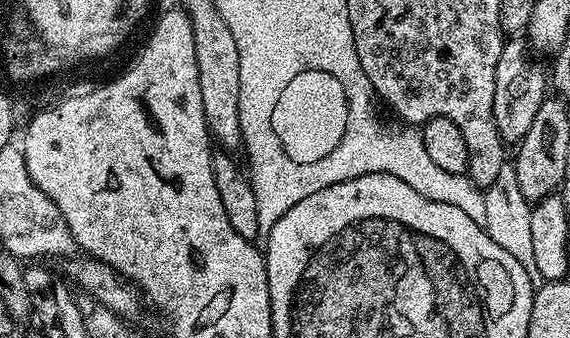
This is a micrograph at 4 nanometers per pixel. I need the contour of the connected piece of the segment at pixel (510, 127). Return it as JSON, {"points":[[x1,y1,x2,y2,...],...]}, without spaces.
{"points":[[507,39,503,42,501,59,497,59,497,79,493,83,493,120,501,131,504,143,518,143,533,124,533,118,549,93,549,77,534,61,528,42,523,39]]}

